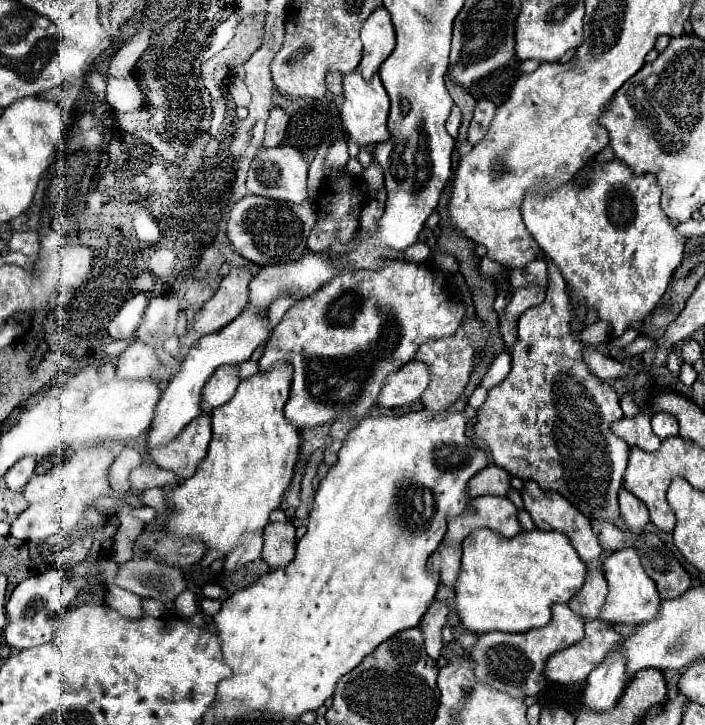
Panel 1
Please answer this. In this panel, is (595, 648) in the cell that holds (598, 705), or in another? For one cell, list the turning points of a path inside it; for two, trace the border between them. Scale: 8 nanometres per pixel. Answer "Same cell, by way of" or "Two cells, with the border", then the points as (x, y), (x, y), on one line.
Two cells, with the border (583, 684), (588, 674), (596, 666), (599, 666), (610, 654), (613, 654), (621, 647)

